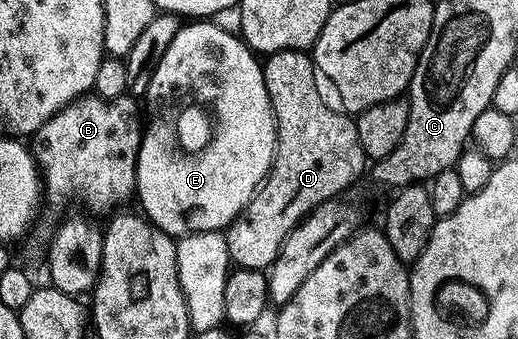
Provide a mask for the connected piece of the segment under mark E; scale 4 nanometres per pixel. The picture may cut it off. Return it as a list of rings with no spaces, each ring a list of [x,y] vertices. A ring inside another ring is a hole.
[[[191,20],[180,28],[177,36],[173,36],[173,44],[165,48],[165,56],[161,56],[149,80],[145,95],[145,101],[147,101],[147,106],[145,102],[145,129],[142,133],[143,143],[139,145],[139,159],[135,165],[137,202],[139,198],[140,204],[143,205],[142,213],[155,227],[172,236],[196,234],[202,230],[222,231],[230,226],[231,221],[251,203],[251,197],[263,185],[263,180],[271,169],[271,163],[275,160],[275,113],[271,111],[271,101],[269,92],[265,88],[260,59],[238,33],[230,34],[229,31],[222,30],[211,22],[214,21]]]

